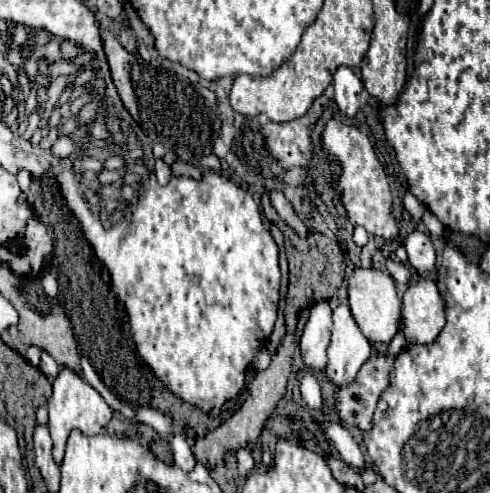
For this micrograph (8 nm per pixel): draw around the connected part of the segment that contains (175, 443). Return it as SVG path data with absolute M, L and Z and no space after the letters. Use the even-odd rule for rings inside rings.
M174 435L172 439L172 453L174 453L174 465L180 467L182 471L192 471L196 465L196 457L190 449L190 445L186 443L186 437L182 435Z

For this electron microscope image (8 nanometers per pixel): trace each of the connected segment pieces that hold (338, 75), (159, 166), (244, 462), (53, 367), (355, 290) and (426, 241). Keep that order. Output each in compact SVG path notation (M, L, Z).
M338 67L334 73L334 101L346 117L354 117L360 109L360 93L364 89L360 77L350 67Z
M156 159L156 177L158 177L160 185L166 185L170 181L170 177L172 177L170 165L166 165L162 159Z
M250 449L238 451L238 473L240 473L242 477L246 477L246 475L252 471L252 467L254 467L254 459L252 459Z
M42 353L42 361L40 361L40 367L38 367L44 375L52 375L52 373L58 373L60 371L60 365L52 359L50 353Z
M356 267L348 277L348 305L354 321L370 343L390 343L400 329L400 297L394 279L380 269Z
M414 229L414 231L406 237L404 247L406 247L406 251L408 251L408 261L410 261L410 265L412 265L418 273L434 271L436 251L434 251L434 245L432 245L430 237L428 237L424 231Z

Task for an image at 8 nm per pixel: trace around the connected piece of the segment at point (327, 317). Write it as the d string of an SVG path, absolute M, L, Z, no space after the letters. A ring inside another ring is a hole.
M328 301L314 303L310 307L310 317L304 325L300 351L306 367L314 371L322 371L326 367L326 347L330 343L332 333L332 311Z

